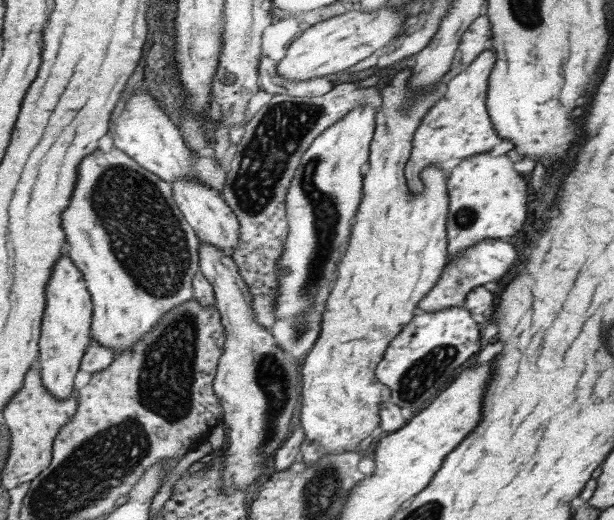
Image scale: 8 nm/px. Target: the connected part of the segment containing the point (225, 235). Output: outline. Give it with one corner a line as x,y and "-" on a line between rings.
197,178
189,182
175,182
173,186
175,200
183,214
186,215
187,222
190,222
198,232
200,242
213,244
219,250
225,250
229,255
233,254
237,246
241,244
242,223
239,222
238,215
235,214
222,193

